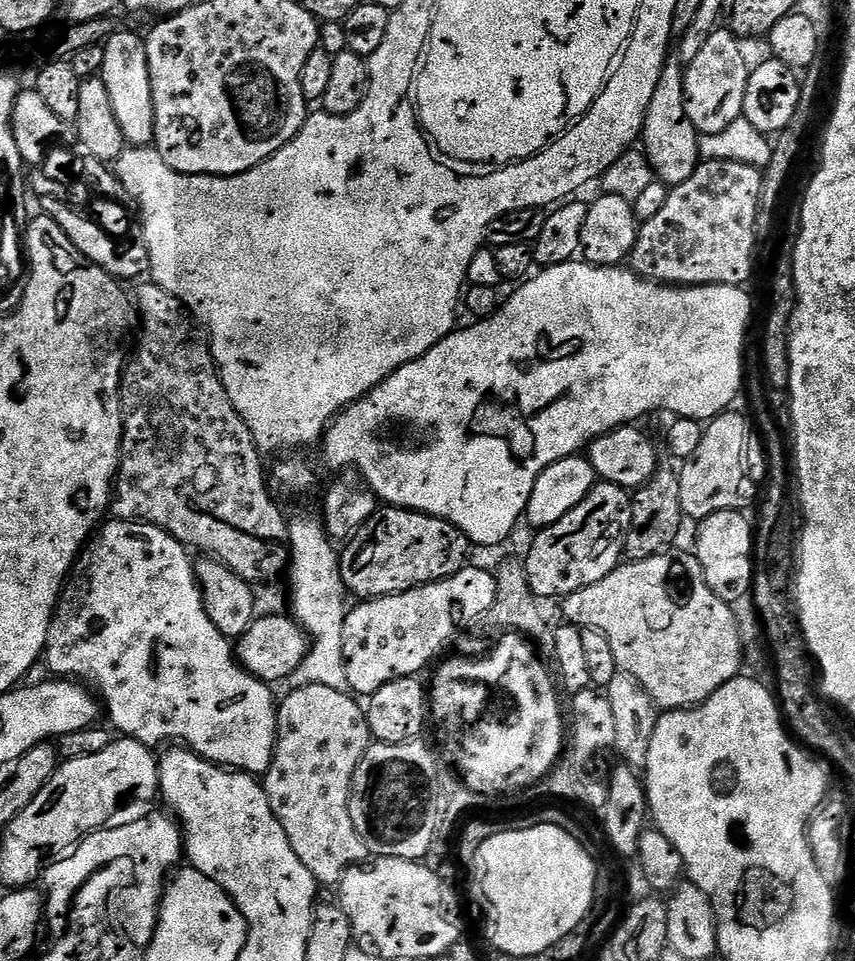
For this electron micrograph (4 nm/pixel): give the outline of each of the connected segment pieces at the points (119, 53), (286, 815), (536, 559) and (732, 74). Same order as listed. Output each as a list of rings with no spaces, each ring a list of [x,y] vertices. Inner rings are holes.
[[[116,30],[103,45],[104,65],[99,75],[106,82],[106,91],[110,93],[110,102],[114,105],[114,114],[118,118],[118,126],[122,126],[125,141],[132,146],[151,145],[154,141],[154,102],[150,94],[144,36]]]
[[[308,684],[289,693],[278,704],[276,749],[262,777],[264,793],[302,866],[314,874],[317,885],[336,886],[348,868],[363,865],[370,856],[366,842],[354,830],[348,799],[360,759],[373,743],[372,732],[361,701],[348,692]]]
[[[600,482],[586,499],[566,514],[566,518],[558,518],[558,522],[548,528],[539,529],[528,548],[528,557],[522,560],[533,594],[538,598],[566,598],[586,586],[594,586],[594,582],[602,582],[624,556],[624,539],[630,530],[631,513],[629,489]]]
[[[724,26],[717,27],[694,61],[684,69],[686,114],[701,136],[719,134],[735,119],[743,117],[750,63],[739,43],[743,44],[735,32]]]

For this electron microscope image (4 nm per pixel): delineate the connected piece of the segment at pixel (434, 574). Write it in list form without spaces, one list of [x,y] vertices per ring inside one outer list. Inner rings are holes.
[[[380,506],[343,548],[338,556],[340,577],[351,595],[353,592],[354,595],[360,596],[356,598],[365,601],[377,600],[380,596],[393,596],[396,592],[405,592],[411,588],[421,588],[423,584],[433,584],[458,574],[469,563],[470,541],[466,533],[437,516],[415,512],[409,508]]]

